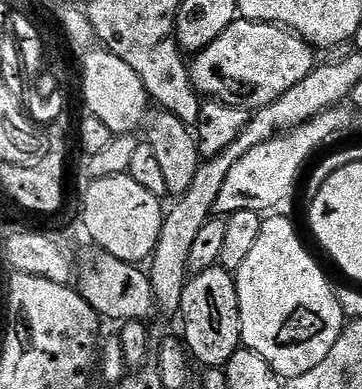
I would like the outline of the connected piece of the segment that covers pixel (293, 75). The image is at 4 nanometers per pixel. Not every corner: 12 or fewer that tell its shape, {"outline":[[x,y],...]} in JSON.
{"outline":[[237,19],[191,58],[201,98],[255,111],[316,68],[294,32]]}

